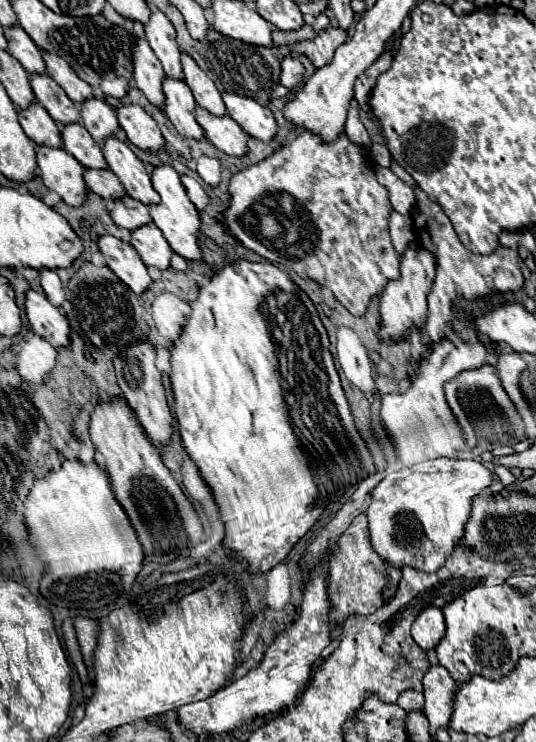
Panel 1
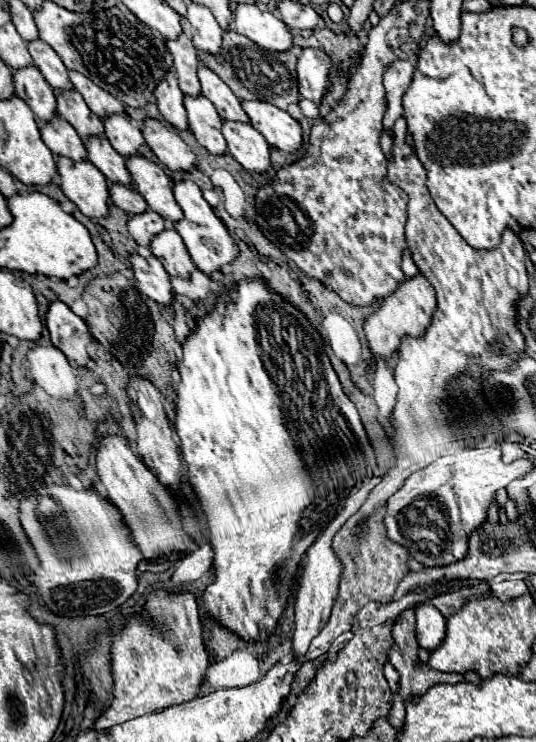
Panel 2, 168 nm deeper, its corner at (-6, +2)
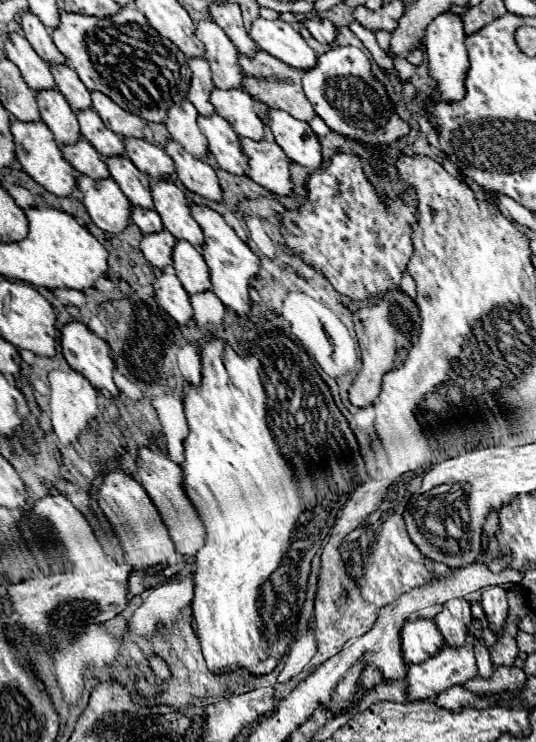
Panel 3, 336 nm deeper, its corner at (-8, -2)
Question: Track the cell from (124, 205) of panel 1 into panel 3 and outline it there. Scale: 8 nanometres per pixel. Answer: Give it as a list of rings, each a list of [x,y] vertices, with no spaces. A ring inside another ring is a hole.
[[[162,230],[158,234],[144,234],[140,242],[140,250],[154,268],[164,270],[166,266],[172,264],[174,244],[176,244],[176,238],[168,230]]]

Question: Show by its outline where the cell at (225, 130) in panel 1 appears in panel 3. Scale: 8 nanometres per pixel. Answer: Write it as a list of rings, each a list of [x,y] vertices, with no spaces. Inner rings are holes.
[[[240,138],[244,152],[250,158],[248,176],[270,190],[276,196],[292,196],[294,184],[290,178],[290,158],[282,152],[276,142],[268,140],[248,140]]]

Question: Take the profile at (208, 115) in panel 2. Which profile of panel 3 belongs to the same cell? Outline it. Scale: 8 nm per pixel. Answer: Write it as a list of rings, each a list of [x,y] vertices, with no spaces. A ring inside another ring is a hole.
[[[218,114],[208,118],[198,116],[198,126],[208,138],[208,148],[216,156],[220,168],[234,176],[244,176],[248,172],[248,156],[244,156],[234,128]]]

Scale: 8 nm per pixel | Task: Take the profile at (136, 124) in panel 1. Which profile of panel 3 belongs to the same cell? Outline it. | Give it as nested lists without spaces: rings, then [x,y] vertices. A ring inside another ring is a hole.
[[[172,140],[166,146],[166,154],[174,160],[178,178],[190,192],[200,194],[202,198],[208,198],[214,202],[222,200],[222,188],[220,188],[218,176],[206,162],[194,158],[180,144]]]

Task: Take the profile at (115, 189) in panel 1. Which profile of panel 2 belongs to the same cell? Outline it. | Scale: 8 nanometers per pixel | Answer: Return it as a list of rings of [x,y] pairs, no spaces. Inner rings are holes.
[[[110,182],[110,198],[118,208],[122,208],[130,216],[140,214],[148,208],[146,200],[140,196],[138,190],[134,190],[132,186],[118,184],[118,182]]]

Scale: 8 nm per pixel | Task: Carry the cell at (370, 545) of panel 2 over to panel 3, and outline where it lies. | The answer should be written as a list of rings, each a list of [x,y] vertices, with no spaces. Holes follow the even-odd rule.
[[[424,472],[392,476],[390,484],[376,482],[374,490],[368,492],[362,484],[344,504],[320,556],[322,568],[314,600],[314,636],[318,650],[308,668],[320,666],[340,652],[348,640],[366,634],[374,626],[382,606],[394,602],[404,592],[440,578],[440,574],[428,570],[426,556],[412,544],[404,524],[404,510],[410,496],[418,492],[422,476]],[[370,540],[374,546],[370,546]]]

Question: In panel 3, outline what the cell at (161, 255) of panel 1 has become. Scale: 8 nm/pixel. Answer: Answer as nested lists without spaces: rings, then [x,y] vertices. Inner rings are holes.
[[[178,240],[174,246],[174,270],[188,294],[198,294],[212,290],[210,272],[204,262],[204,256],[184,240]]]

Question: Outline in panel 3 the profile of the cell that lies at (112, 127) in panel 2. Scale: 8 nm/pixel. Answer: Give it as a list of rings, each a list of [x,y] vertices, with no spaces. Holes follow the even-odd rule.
[[[130,138],[126,140],[126,156],[136,164],[138,170],[146,172],[154,180],[168,178],[176,172],[174,160],[156,144],[150,144],[146,140]]]

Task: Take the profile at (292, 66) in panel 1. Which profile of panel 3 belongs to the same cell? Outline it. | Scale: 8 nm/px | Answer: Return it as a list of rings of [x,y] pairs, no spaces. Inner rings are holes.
[[[336,46],[318,58],[316,68],[304,72],[304,92],[316,114],[344,138],[356,140],[372,150],[370,166],[376,174],[384,174],[384,152],[410,134],[410,122],[394,112],[384,84],[372,74],[372,64],[360,48]]]

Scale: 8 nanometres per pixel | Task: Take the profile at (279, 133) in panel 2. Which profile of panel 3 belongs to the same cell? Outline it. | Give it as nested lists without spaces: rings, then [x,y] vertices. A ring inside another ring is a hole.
[[[268,110],[266,116],[270,120],[268,128],[276,138],[276,144],[292,162],[308,168],[322,166],[322,148],[308,122],[296,120],[282,110]]]

